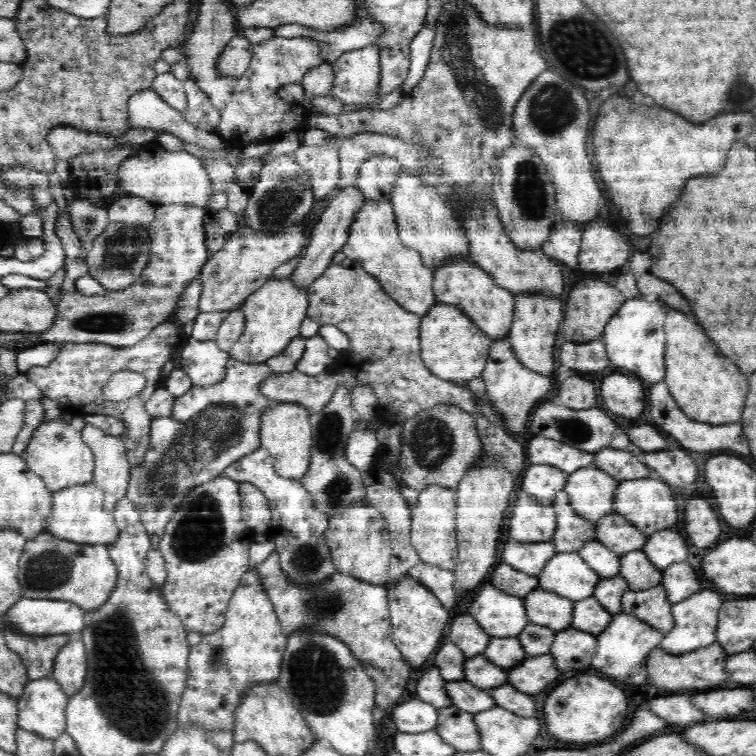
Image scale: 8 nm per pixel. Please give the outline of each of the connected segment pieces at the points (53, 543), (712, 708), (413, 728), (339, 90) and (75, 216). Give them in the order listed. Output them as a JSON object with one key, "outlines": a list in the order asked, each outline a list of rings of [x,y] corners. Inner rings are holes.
{"outlines":[[[[44,532],[38,534],[36,538],[25,542],[24,552],[21,554],[19,562],[18,578],[23,597],[35,599],[52,599],[70,601],[74,605],[80,606],[82,610],[94,612],[104,605],[112,590],[115,589],[116,581],[119,580],[119,570],[116,563],[108,554],[107,545],[82,545],[61,538],[56,538],[53,534]]],[[[722,685],[719,688],[697,692],[692,698],[694,707],[712,718],[736,717],[754,708],[755,685]]],[[[416,697],[396,706],[391,715],[398,732],[416,734],[435,728],[438,709]]],[[[372,44],[342,54],[333,64],[334,79],[329,96],[344,104],[373,107],[379,97],[380,47]]],[[[78,198],[67,208],[74,232],[80,239],[82,250],[92,250],[94,240],[100,236],[101,231],[109,223],[108,209]]]]}

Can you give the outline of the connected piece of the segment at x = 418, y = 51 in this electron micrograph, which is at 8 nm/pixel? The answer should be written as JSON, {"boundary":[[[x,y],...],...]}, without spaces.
{"boundary":[[[427,23],[422,26],[422,30],[416,35],[411,43],[410,70],[408,70],[406,80],[400,86],[405,96],[408,96],[409,92],[420,82],[420,78],[424,76],[424,72],[428,68],[428,62],[430,62],[435,40],[435,31],[427,26]]]}

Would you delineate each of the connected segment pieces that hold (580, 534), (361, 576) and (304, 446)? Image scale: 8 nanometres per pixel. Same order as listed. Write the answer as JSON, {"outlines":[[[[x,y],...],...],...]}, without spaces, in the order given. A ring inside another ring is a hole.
{"outlines":[[[[566,491],[556,494],[551,504],[557,516],[557,528],[551,538],[556,552],[577,552],[586,542],[595,540],[595,523],[576,514]]],[[[366,501],[354,502],[342,510],[328,510],[329,528],[323,534],[338,573],[373,584],[384,585],[393,556],[388,524],[383,514]]],[[[281,403],[275,409],[268,409],[263,414],[259,429],[261,448],[265,449],[274,459],[275,471],[287,479],[301,479],[309,469],[311,456],[310,418],[312,415],[302,405]]]]}

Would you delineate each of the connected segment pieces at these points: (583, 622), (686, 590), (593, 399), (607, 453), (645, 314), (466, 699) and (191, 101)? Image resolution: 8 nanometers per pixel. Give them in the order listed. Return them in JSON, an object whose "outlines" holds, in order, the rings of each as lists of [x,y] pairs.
{"outlines":[[[[596,597],[584,598],[582,601],[575,601],[571,627],[596,636],[606,630],[614,615]]],[[[687,560],[675,562],[674,565],[670,565],[662,571],[663,580],[660,585],[666,587],[668,598],[672,604],[682,602],[704,588],[702,578],[698,576],[696,568],[692,568]]],[[[568,378],[558,388],[558,403],[566,406],[572,411],[586,410],[596,406],[598,392],[596,386],[582,378]]],[[[601,449],[595,453],[594,466],[612,475],[619,481],[631,481],[640,478],[654,478],[655,470],[648,468],[636,460],[638,456],[632,456],[628,450]]],[[[626,299],[624,306],[618,310],[616,316],[610,318],[606,330],[603,332],[606,352],[611,364],[624,368],[626,372],[632,372],[635,376],[642,378],[644,382],[656,385],[665,378],[667,372],[666,361],[666,337],[664,328],[664,318],[670,310],[669,306],[664,306],[658,300],[649,302],[645,299]]],[[[445,681],[444,690],[451,704],[464,712],[475,715],[496,706],[496,701],[490,695],[489,689],[478,688],[468,681]]],[[[185,80],[184,88],[188,104],[181,115],[194,126],[215,132],[220,120],[220,111],[211,103],[209,96],[202,92],[195,80]]]]}

